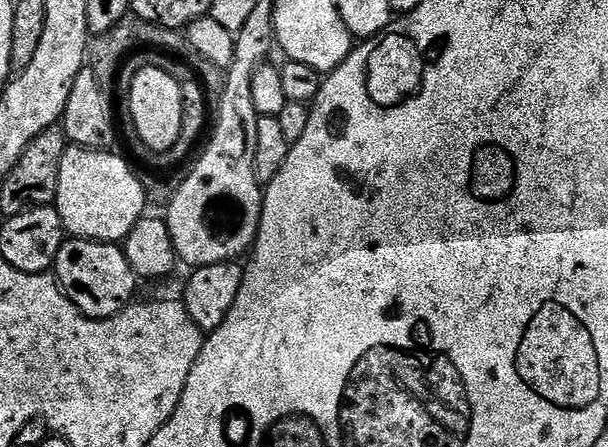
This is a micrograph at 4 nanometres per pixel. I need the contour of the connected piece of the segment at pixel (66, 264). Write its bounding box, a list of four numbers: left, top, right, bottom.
[53,239,136,320]

